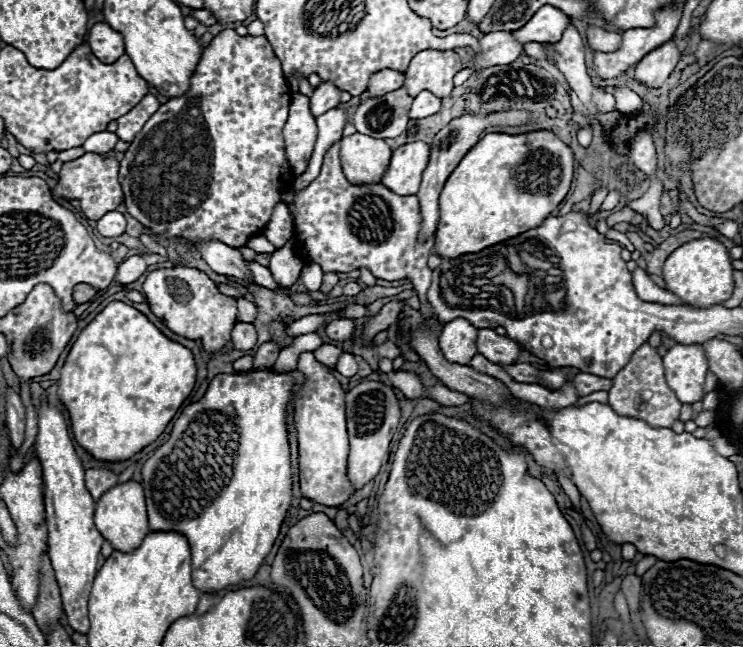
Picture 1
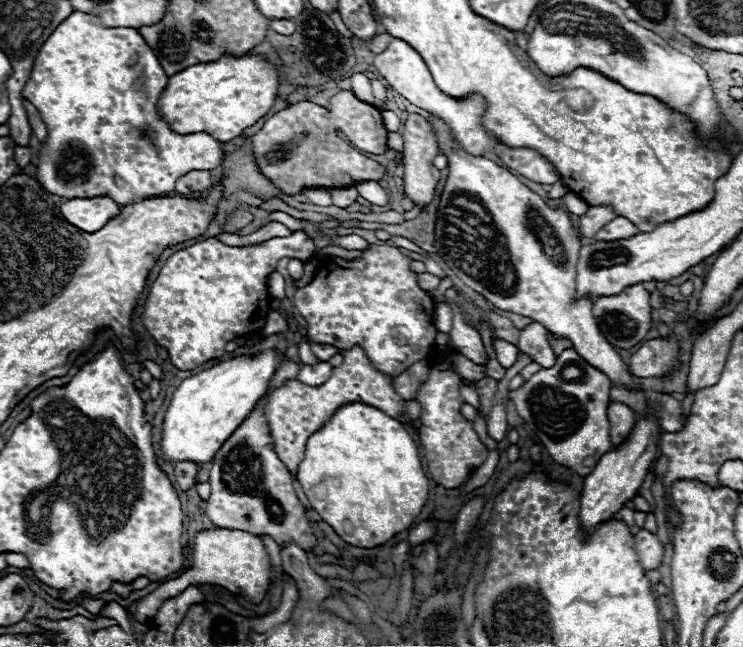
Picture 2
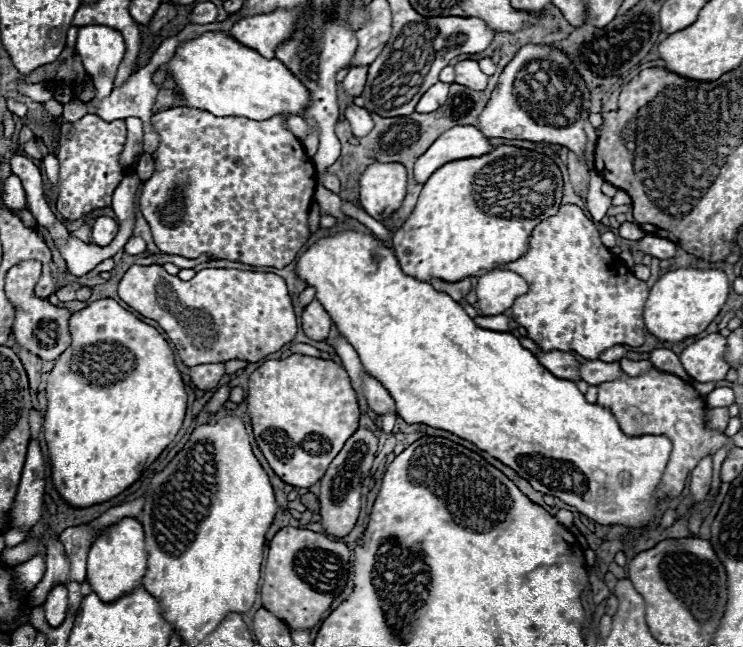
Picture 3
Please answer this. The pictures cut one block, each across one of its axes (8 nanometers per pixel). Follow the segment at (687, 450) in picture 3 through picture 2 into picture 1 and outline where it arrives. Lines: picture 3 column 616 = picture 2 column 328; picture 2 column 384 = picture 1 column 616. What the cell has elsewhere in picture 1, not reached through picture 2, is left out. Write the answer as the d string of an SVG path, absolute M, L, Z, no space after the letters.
M648 342L642 344L634 354L632 360L612 378L612 388L608 390L608 404L620 416L630 416L644 420L652 428L670 428L680 414L680 402L672 388L666 384L664 366L658 350Z

